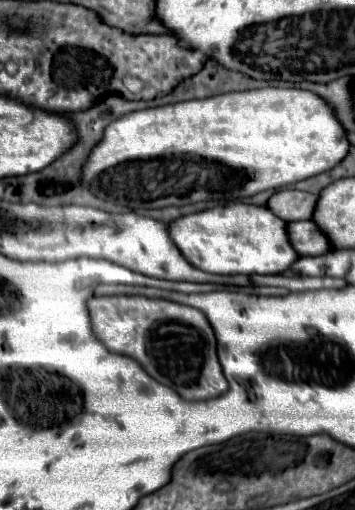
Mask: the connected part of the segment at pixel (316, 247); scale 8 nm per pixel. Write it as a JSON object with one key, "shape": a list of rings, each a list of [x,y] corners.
{"shape":[[[288,222],[288,240],[300,256],[320,256],[330,250],[326,236],[312,222]]]}

